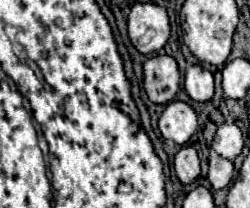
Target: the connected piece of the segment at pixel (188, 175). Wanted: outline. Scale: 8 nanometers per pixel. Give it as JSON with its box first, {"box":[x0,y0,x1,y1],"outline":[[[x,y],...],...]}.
{"box":[174,147,200,185],"outline":[[[182,147],[174,157],[174,169],[180,179],[180,183],[190,185],[200,175],[200,159],[196,155],[194,147]]]}

